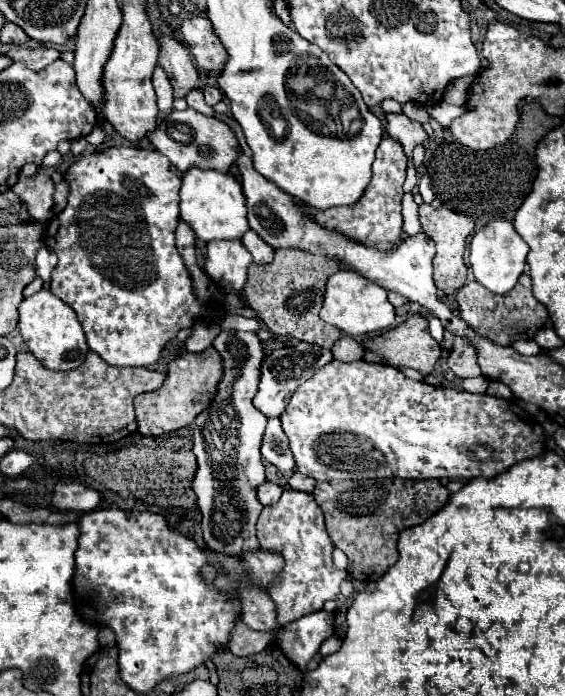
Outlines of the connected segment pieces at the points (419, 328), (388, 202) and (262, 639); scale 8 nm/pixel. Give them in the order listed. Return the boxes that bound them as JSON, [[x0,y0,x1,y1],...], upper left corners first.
[[364,316,440,376],[298,138,406,252],[228,622,276,656]]

